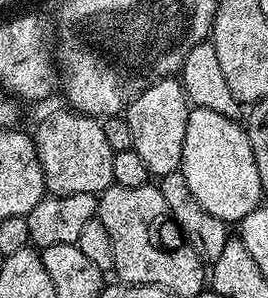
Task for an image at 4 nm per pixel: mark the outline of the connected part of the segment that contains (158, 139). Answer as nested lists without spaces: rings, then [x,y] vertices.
[[[174,77],[153,83],[126,108],[124,117],[128,121],[128,129],[132,129],[132,141],[134,142],[132,150],[140,153],[140,158],[144,161],[144,165],[148,165],[151,176],[161,177],[181,168],[182,154],[184,153],[184,129],[188,129],[188,117],[191,110],[192,107],[187,100],[185,87]]]

